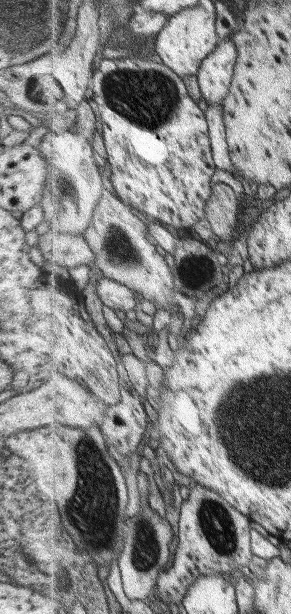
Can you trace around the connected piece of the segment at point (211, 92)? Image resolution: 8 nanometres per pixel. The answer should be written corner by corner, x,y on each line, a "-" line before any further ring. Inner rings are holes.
232,37
219,41
219,46
202,63
198,84
205,104
222,104
230,92
239,53

